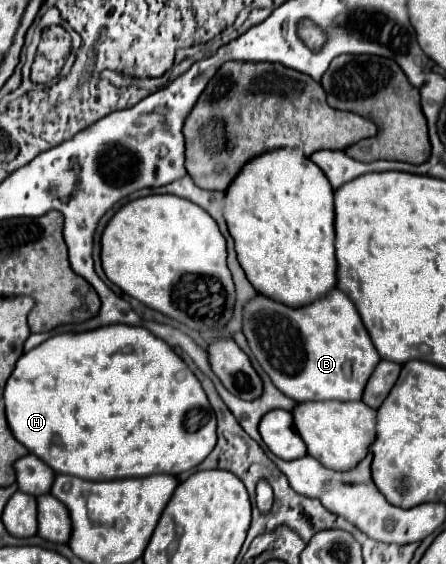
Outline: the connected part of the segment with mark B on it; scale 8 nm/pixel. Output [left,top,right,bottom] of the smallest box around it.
[243,289,381,403]

